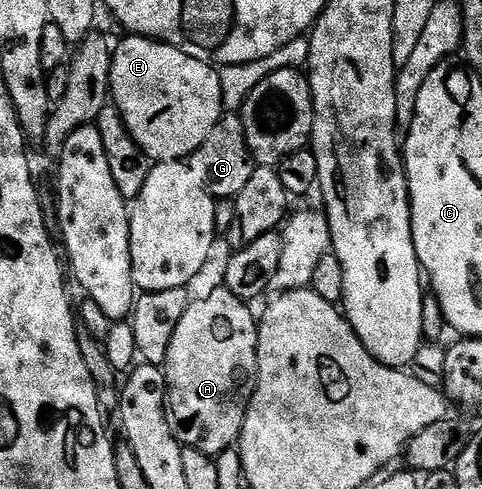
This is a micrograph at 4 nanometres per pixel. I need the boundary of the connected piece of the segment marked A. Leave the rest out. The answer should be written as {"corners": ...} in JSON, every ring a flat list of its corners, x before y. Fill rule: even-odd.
{"corners":[[226,287,218,288,208,297,200,301,192,300,188,304,185,315,181,315,181,323,177,323,177,331,173,331,165,366,169,420,175,438,184,448,199,450,214,457,238,442,259,374,259,326,256,314,251,314,252,306,248,302,230,293]]}

